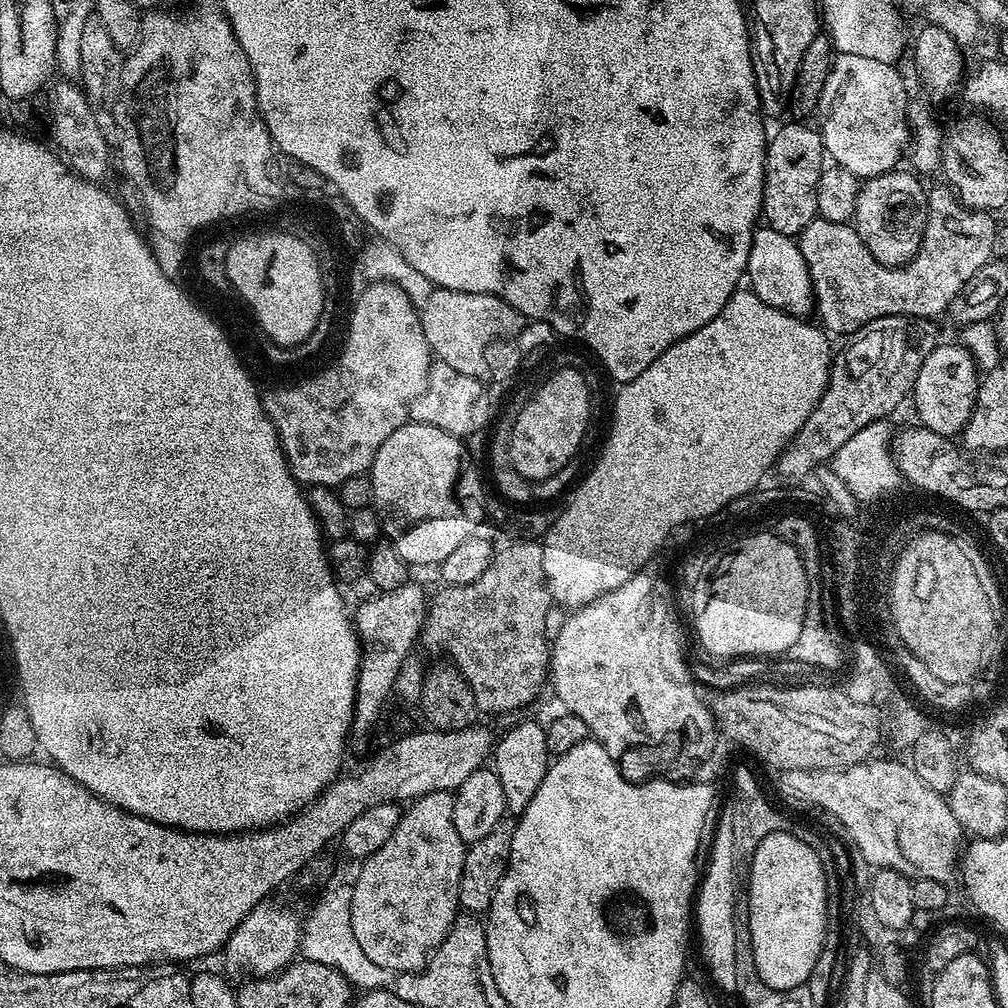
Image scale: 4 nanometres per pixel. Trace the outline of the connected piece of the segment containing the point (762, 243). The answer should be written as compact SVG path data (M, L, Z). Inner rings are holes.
M767 226L757 227L752 235L750 257L745 272L750 290L767 305L791 316L807 317L815 307L813 284L809 268L802 258L797 241ZM809 312L809 314L808 314Z

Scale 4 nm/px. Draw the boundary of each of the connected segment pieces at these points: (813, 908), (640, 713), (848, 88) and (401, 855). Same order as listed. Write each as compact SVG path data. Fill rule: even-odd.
M792 832L767 834L754 850L748 905L752 957L760 980L779 992L807 985L827 934L826 878L818 855Z
M639 572L630 579L607 591L606 594L596 596L588 604L573 609L553 635L549 649L550 684L562 702L563 708L569 715L581 718L585 722L589 735L599 741L600 745L612 752L623 752L628 744L656 744L668 728L672 732L680 732L684 728L684 736L680 736L680 744L684 740L692 740L692 748L704 748L704 744L696 744L696 740L704 740L708 732L708 720L712 719L711 707L703 699L692 700L684 688L676 688L664 672L660 672L660 660L656 660L656 640L660 640L660 612L652 608L651 588L648 579L652 576L648 572ZM660 716L668 720L668 724L660 724ZM696 724L696 732L688 732Z
M839 54L833 59L815 111L820 112L820 140L835 167L867 178L899 165L900 155L905 155L910 144L910 124L908 128L904 121L904 80L898 69L861 55Z
M435 792L434 794L426 794L418 799L411 801L403 809L398 826L394 830L394 834L390 834L390 838L386 843L371 856L363 861L364 864L357 874L356 880L351 881L352 897L350 898L350 926L354 926L354 938L358 938L358 946L362 946L362 951L366 953L366 958L370 958L374 962L378 962L378 966L382 966L386 970L390 970L394 974L402 972L420 972L427 965L431 955L435 952L436 947L448 936L448 931L452 929L452 923L455 922L460 908L460 899L458 898L458 882L462 878L462 866L464 865L464 854L466 845L462 842L462 838L458 838L458 830L454 827L454 802L452 796L446 792Z

